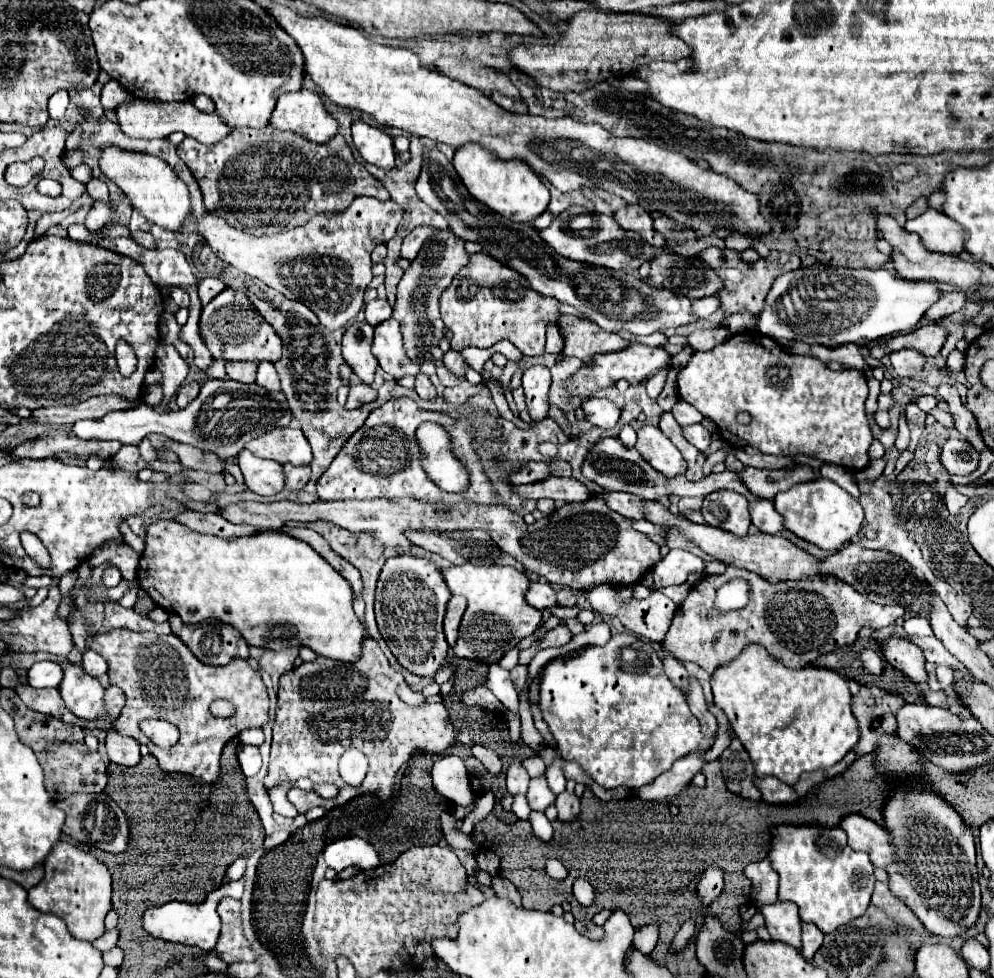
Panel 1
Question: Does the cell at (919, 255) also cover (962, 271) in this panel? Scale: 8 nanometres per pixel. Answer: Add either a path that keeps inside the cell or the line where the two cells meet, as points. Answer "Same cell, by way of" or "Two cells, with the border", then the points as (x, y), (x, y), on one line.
Same cell, by way of (939, 269)

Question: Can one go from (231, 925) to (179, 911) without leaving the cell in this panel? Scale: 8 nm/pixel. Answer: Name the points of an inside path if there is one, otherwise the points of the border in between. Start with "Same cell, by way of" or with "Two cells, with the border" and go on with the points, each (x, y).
Two cells, with the border (216, 949), (221, 929), (221, 921), (217, 912), (217, 906), (219, 905), (221, 898), (225, 896), (232, 897), (234, 898), (234, 900), (240, 900)

